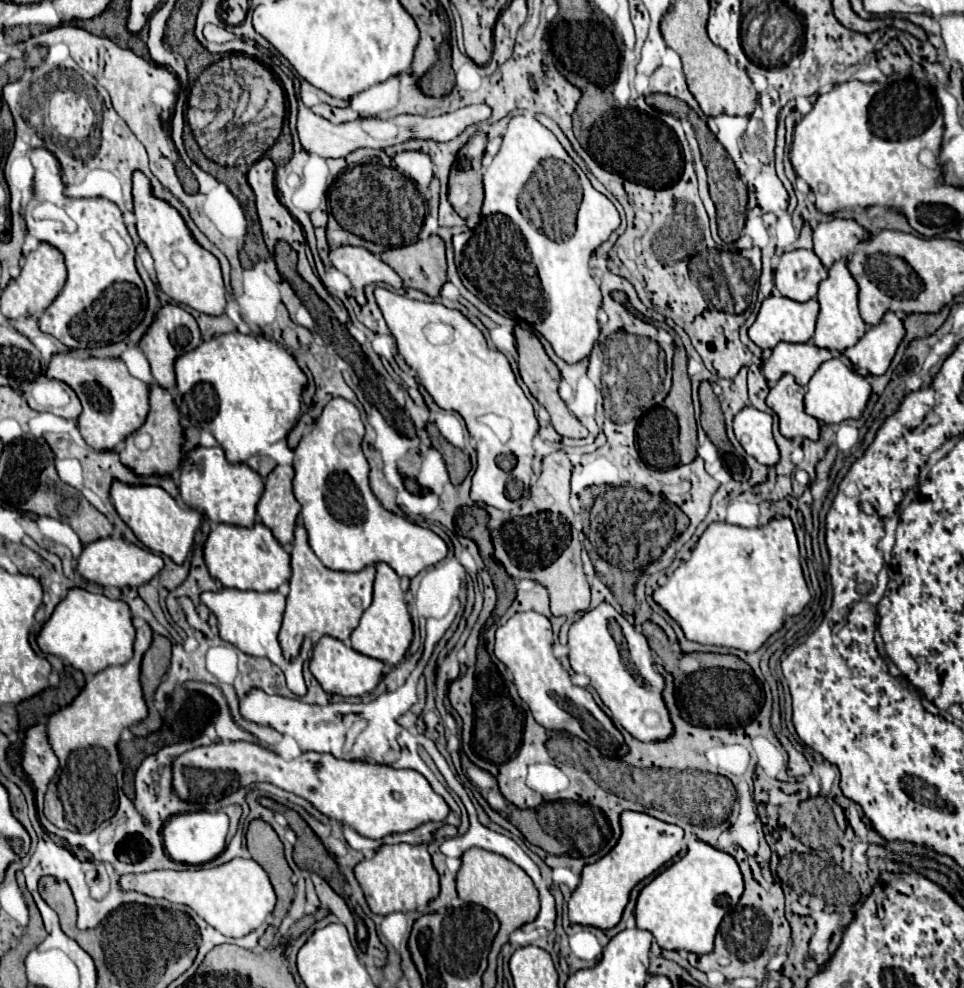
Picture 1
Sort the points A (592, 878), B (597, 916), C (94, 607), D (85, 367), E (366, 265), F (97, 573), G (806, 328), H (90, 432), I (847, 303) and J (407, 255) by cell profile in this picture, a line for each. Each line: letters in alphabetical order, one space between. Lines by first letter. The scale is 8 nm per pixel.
A B
C
D H
E
F
G
I
J

